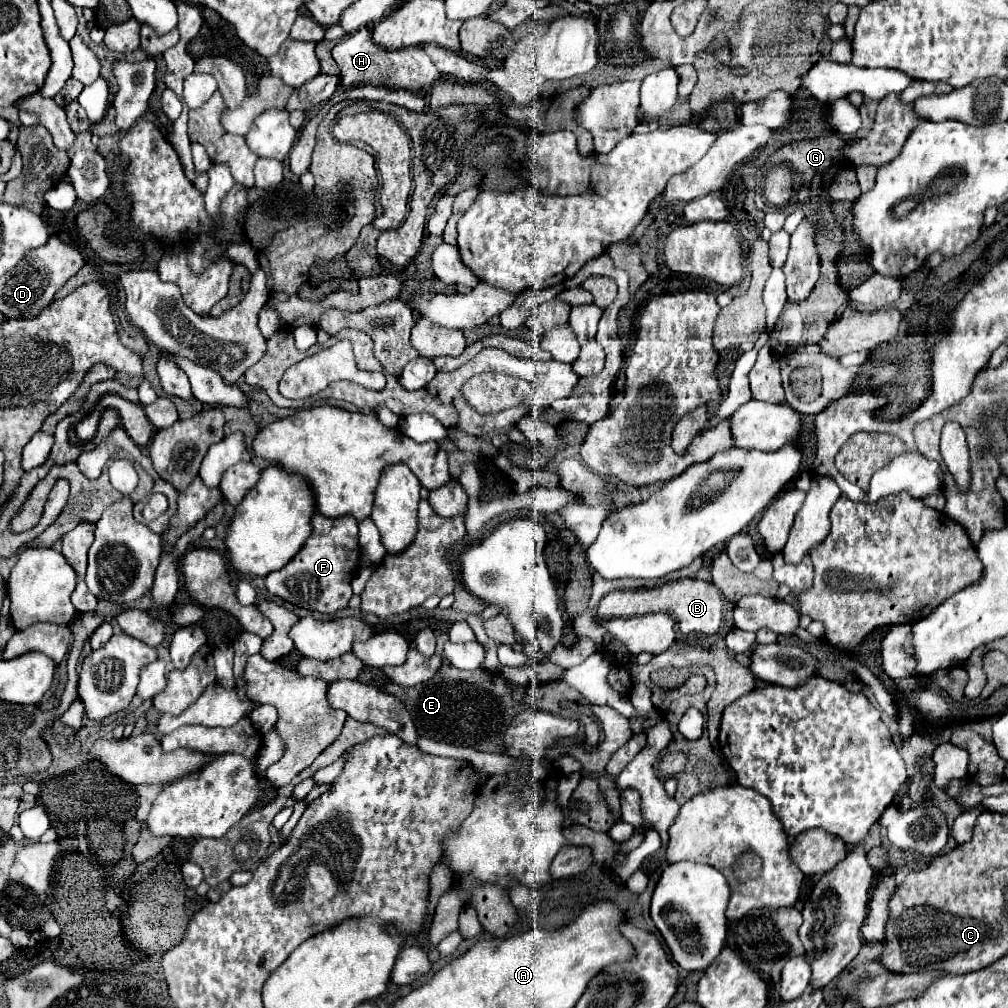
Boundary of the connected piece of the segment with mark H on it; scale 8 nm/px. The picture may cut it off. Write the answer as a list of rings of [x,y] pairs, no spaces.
[[[367,27],[355,31],[353,35],[343,37],[333,47],[333,59],[341,69],[341,85],[343,87],[371,83],[371,85],[383,85],[383,87],[389,87],[389,89],[419,91],[421,87],[431,85],[439,77],[437,67],[425,55],[423,47],[405,47],[405,49],[397,49],[397,51],[381,49],[381,45],[373,43]]]

